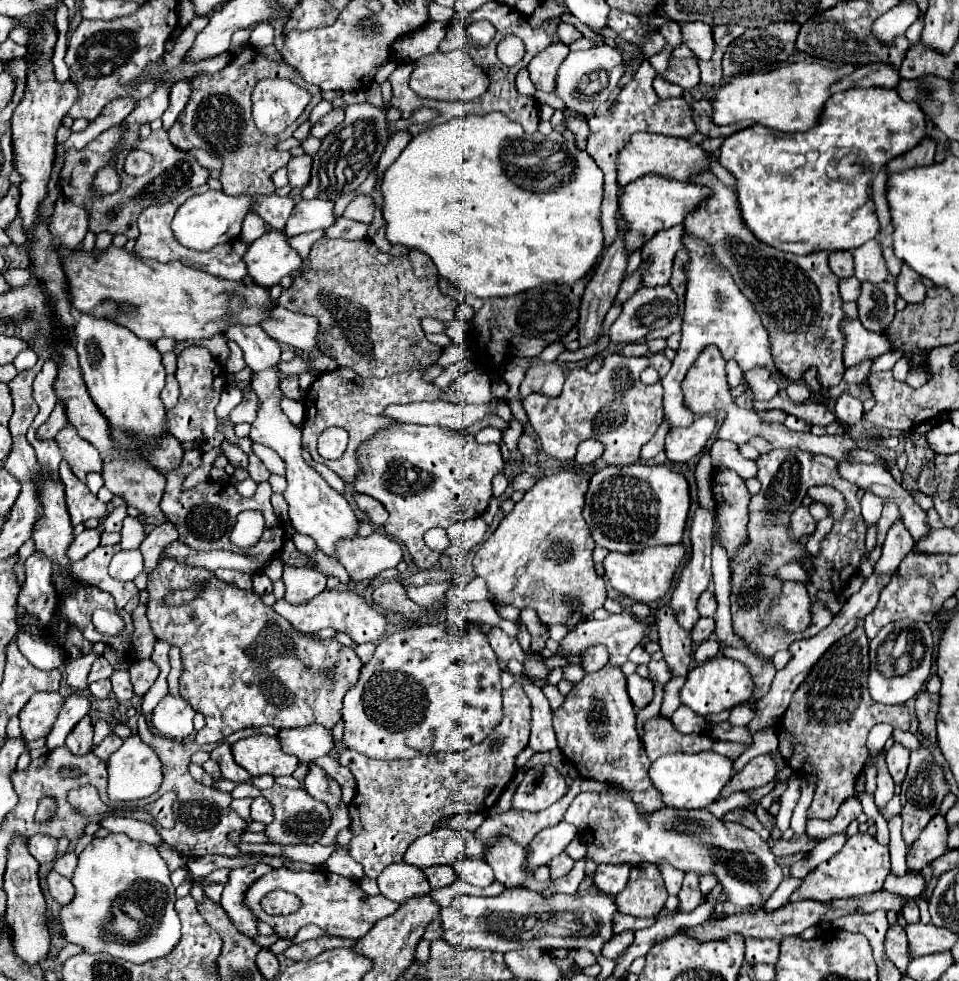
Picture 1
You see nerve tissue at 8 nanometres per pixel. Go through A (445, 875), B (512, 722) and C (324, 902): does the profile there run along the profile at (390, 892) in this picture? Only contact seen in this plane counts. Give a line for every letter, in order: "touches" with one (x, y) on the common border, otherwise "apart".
A: touches (426, 878)
B: touches (389, 865)
C: touches (390, 900)

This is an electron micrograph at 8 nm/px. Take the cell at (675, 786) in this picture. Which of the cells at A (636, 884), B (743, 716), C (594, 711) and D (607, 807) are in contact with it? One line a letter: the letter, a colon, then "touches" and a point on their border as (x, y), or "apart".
A: apart
B: apart
C: touches (653, 785)
D: touches (683, 809)

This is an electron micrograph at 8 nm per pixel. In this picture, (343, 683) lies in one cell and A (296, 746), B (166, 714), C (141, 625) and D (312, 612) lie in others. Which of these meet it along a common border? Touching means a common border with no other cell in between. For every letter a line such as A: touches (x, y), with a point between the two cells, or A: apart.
A: touches (307, 725)
B: touches (189, 704)
C: touches (149, 621)
D: touches (291, 623)

